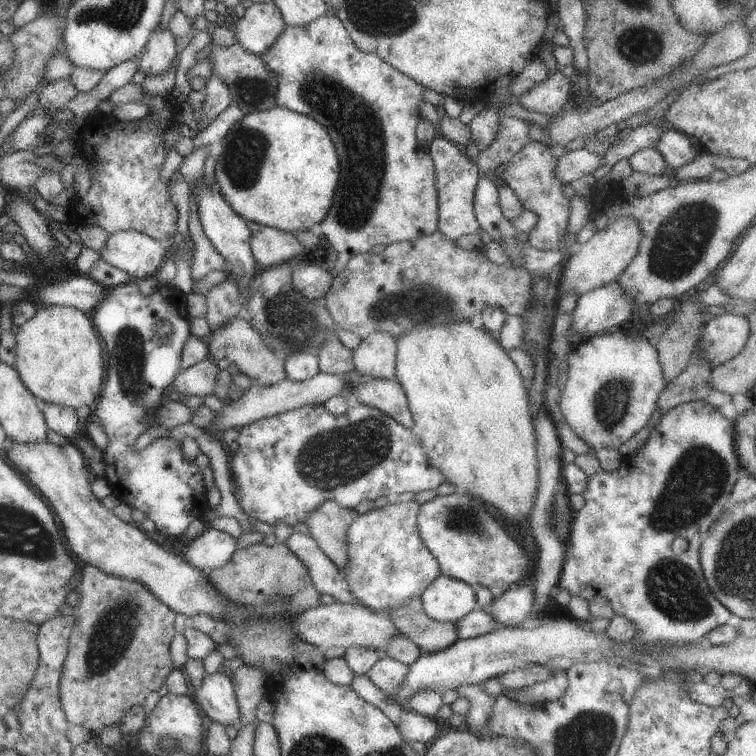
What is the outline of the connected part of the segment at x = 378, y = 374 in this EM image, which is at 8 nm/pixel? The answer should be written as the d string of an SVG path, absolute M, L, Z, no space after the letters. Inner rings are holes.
M373 332L352 351L355 371L373 379L393 379L396 370L396 337Z

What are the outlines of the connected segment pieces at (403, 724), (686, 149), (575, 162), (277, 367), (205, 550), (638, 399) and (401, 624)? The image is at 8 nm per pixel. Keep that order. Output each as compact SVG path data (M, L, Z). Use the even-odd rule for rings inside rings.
M407 710L402 712L400 720L395 725L405 741L418 746L420 749L432 743L438 734L435 718Z
M665 128L653 146L660 152L668 166L679 169L693 161L705 151L695 143L691 136L674 128Z
M582 147L560 156L554 174L565 185L582 176L592 175L602 162L604 162L602 154L594 154Z
M240 316L232 318L213 333L208 342L209 357L216 362L228 358L240 374L246 375L246 385L274 386L287 378L284 362L264 344L258 331Z
M208 525L200 536L188 544L183 558L208 578L214 568L220 568L232 558L236 549L238 538Z
M622 327L597 334L583 340L568 357L568 374L560 387L562 391L560 412L570 426L570 430L594 451L600 450L600 448L618 450L624 442L630 440L641 428L647 426L648 420L657 410L658 396L668 384L662 374L655 341L646 340L646 338L632 333L632 330Z
M421 596L388 612L401 634L410 638L425 655L442 652L459 639L456 623L430 618L424 612Z

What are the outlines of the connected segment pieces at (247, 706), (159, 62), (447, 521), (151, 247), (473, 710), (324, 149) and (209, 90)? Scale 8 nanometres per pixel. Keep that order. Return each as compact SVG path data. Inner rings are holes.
M243 664L234 674L230 675L233 680L236 702L238 702L238 720L242 726L256 719L256 709L262 702L265 692L265 673L262 668L252 668Z
M156 27L140 53L140 70L146 76L160 76L174 64L178 50L170 29Z
M453 493L438 495L420 504L418 534L422 544L438 561L441 574L468 584L486 586L504 592L514 584L527 581L528 559L518 542L514 542L500 522L496 508L484 504L472 496Z
M134 230L110 234L98 251L108 264L131 274L135 281L153 277L166 259L165 243Z
M460 684L458 688L454 688L454 691L457 691L460 697L470 701L470 710L465 716L470 730L482 733L482 728L486 728L486 724L490 720L496 698L490 696L484 690L484 686L480 686L480 684Z
M276 106L252 112L233 122L221 143L223 148L217 158L214 176L220 194L236 214L265 227L290 233L311 230L315 224L324 221L334 204L340 182L340 160L324 125L309 116Z
M211 76L207 79L206 86L203 88L203 93L205 94L202 108L203 114L198 121L198 127L202 131L218 116L218 114L220 114L220 112L226 110L233 101L228 86L226 86L224 80L218 78L218 76Z

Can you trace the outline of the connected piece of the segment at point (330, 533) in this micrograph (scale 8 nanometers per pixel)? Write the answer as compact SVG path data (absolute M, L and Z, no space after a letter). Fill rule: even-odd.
M326 500L306 516L309 534L338 568L344 568L348 562L346 532L358 515L356 510L342 508L334 500Z

